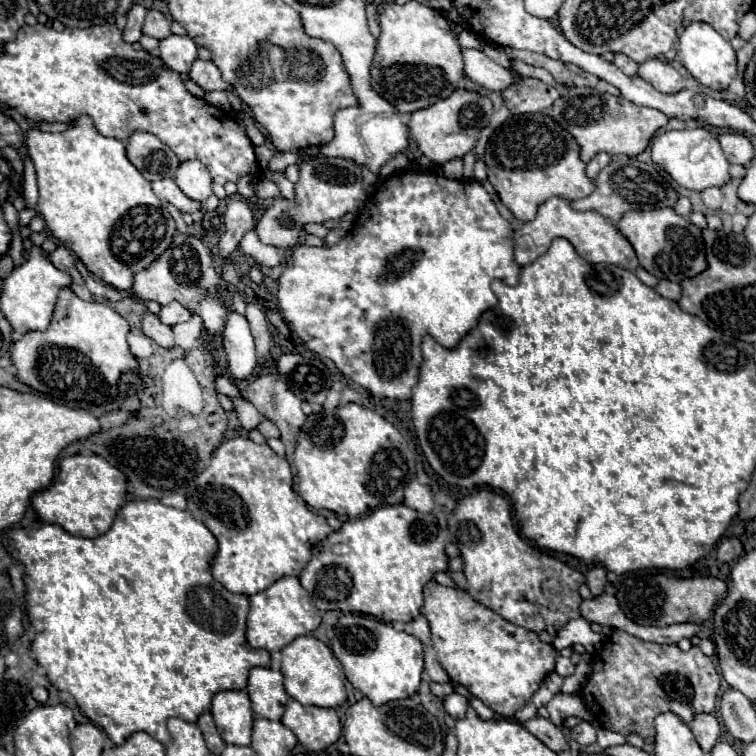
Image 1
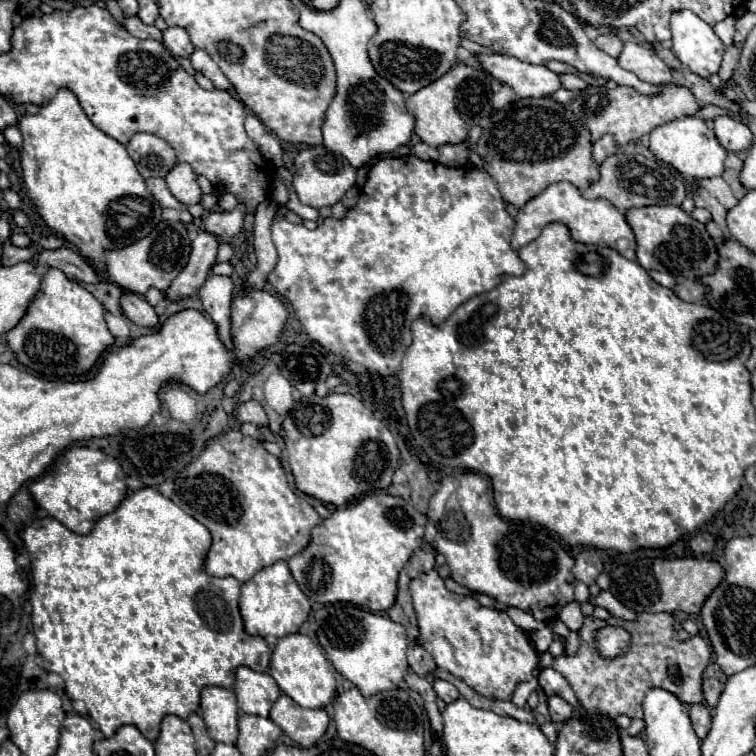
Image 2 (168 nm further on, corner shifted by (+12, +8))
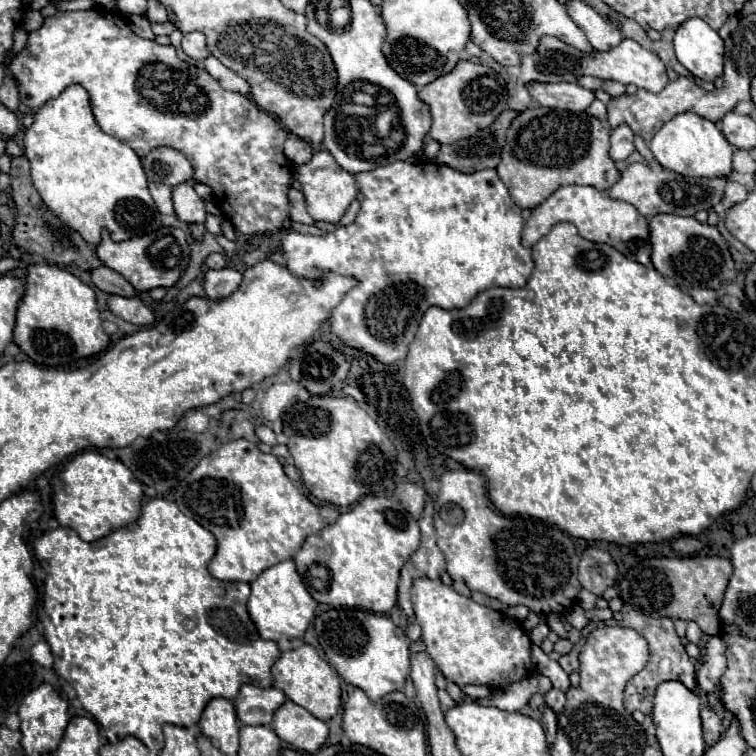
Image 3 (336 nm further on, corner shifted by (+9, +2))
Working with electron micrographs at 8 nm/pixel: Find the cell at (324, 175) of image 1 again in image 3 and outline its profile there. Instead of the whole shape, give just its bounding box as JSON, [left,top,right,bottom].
[295,150,357,224]

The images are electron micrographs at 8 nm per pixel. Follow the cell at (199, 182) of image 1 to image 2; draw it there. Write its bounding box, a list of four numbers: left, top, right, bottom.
[166,162,200,206]

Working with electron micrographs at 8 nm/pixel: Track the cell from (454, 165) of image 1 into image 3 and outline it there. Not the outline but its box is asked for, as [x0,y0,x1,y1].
[435,110,519,172]

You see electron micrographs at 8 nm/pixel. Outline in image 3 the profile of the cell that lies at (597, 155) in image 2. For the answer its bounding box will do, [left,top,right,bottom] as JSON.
[611,124,635,162]

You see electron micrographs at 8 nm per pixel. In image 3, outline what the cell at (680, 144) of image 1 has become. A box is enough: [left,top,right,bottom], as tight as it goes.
[649,112,733,178]

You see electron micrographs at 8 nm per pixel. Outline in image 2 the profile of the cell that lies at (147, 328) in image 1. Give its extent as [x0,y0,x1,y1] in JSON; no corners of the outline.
[120,292,158,328]

